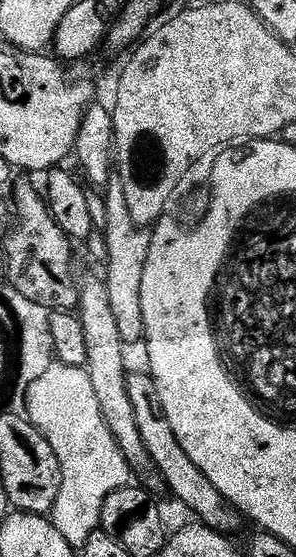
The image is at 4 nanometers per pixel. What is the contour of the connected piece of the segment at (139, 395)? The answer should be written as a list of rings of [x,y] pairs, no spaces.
[[[131,371],[126,377],[128,384],[128,399],[132,402],[132,410],[136,414],[136,427],[140,429],[140,438],[144,438],[144,446],[155,469],[162,481],[166,483],[169,495],[174,495],[190,512],[195,512],[197,519],[207,528],[213,528],[216,532],[231,534],[238,532],[244,525],[244,517],[238,509],[227,502],[224,494],[204,478],[200,466],[184,454],[184,446],[176,439],[176,433],[172,431],[172,425],[168,422],[168,414],[164,414],[164,406],[160,403],[160,390],[156,390],[156,382],[150,376],[149,371]]]

